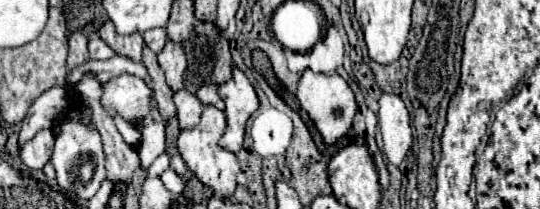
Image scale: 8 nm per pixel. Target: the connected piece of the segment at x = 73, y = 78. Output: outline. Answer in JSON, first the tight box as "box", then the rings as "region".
{"box":[70,56,152,84],"region":[[[114,56],[110,60],[104,60],[104,62],[98,62],[98,60],[88,60],[84,62],[82,66],[78,66],[76,70],[72,70],[70,74],[70,84],[76,84],[80,80],[80,76],[90,70],[94,74],[98,74],[100,82],[108,82],[110,78],[116,78],[120,74],[136,74],[138,78],[142,78],[144,82],[152,82],[152,78],[148,78],[148,70],[144,70],[144,64],[142,62],[132,62],[130,58],[120,58],[120,56]]]}

